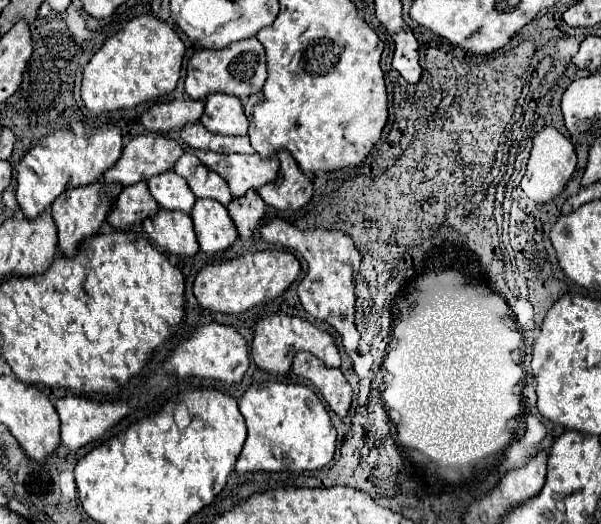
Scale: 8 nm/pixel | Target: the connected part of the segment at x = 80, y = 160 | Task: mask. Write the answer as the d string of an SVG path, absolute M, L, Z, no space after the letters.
M105 127L93 133L93 137L75 137L71 131L55 131L47 135L37 147L33 147L21 163L17 163L17 201L27 219L43 215L51 203L71 187L83 187L97 183L107 169L121 157L121 131L117 127Z

